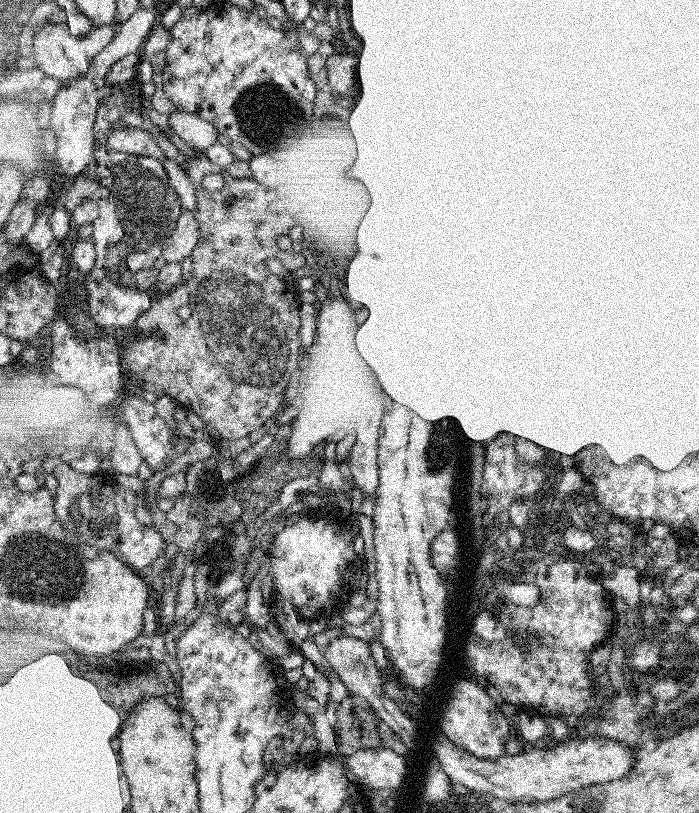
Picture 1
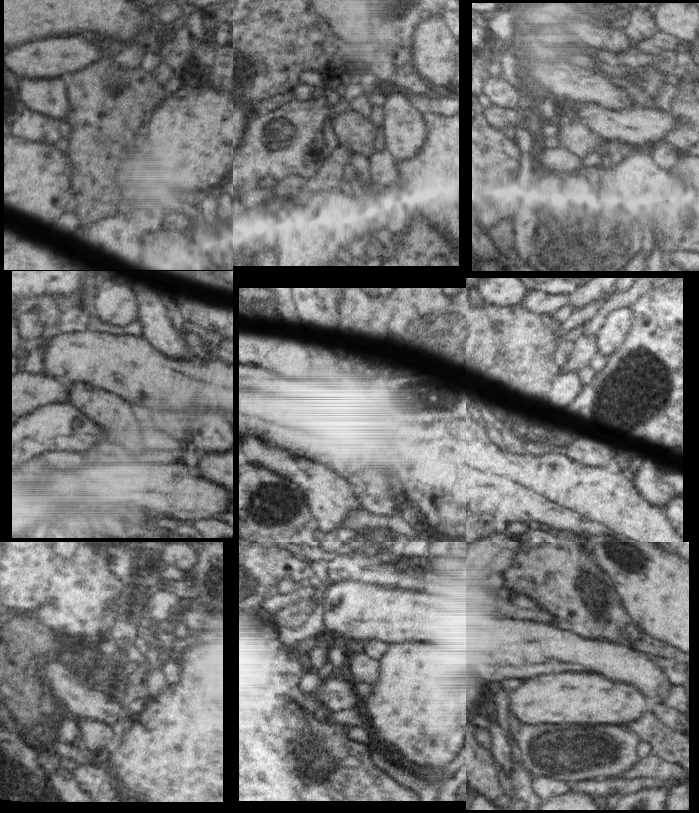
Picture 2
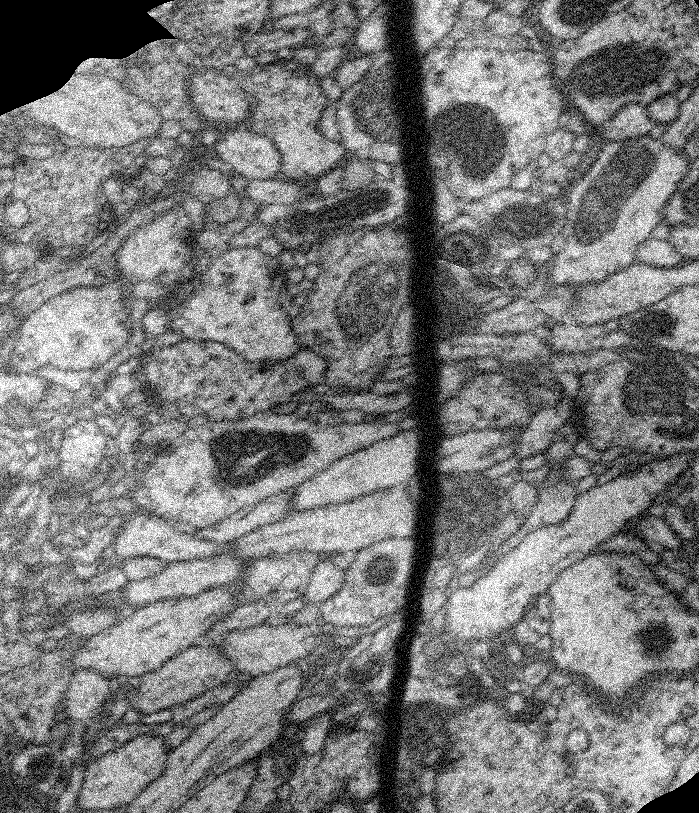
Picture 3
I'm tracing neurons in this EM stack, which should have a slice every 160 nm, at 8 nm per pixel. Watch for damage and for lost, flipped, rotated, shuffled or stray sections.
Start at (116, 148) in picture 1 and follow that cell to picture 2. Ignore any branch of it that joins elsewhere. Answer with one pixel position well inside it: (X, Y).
(602, 284)

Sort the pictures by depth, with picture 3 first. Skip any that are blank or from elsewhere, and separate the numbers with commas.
3, 2, 1

